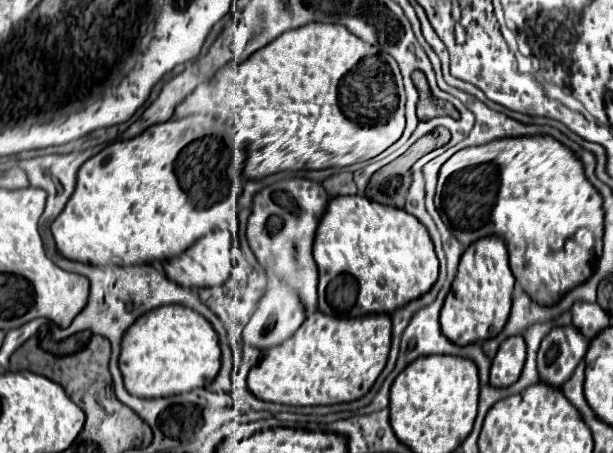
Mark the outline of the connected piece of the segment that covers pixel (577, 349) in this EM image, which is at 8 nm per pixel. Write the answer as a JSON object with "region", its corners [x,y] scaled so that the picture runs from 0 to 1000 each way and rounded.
{"region":[[[905,720],[886,751],[876,777],[879,839],[899,852],[918,852],[958,781],[961,751],[935,720]]]}

